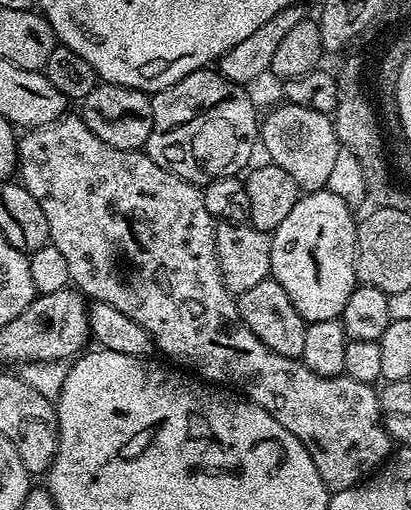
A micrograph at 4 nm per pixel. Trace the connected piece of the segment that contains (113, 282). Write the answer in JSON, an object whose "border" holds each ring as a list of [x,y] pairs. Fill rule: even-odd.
{"border":[[[64,115],[51,125],[42,125],[40,129],[28,129],[18,138],[17,177],[21,184],[27,188],[29,195],[33,195],[33,199],[37,199],[37,203],[41,203],[41,211],[45,211],[45,219],[49,219],[50,244],[55,245],[57,251],[61,251],[61,255],[65,255],[65,260],[69,263],[69,275],[74,288],[88,298],[109,303],[113,307],[117,307],[117,311],[125,311],[125,315],[129,315],[129,319],[141,323],[141,327],[145,327],[145,331],[149,331],[149,335],[155,342],[156,350],[160,354],[163,352],[165,356],[172,357],[176,361],[172,361],[176,366],[187,371],[194,371],[208,383],[234,387],[248,401],[260,405],[265,411],[269,411],[269,415],[273,415],[273,419],[277,419],[277,423],[281,423],[281,427],[285,427],[285,431],[297,435],[297,439],[301,439],[307,446],[309,455],[317,467],[317,475],[321,475],[321,479],[326,483],[328,490],[348,489],[359,484],[368,475],[374,474],[388,460],[393,449],[393,440],[386,431],[384,414],[379,407],[378,392],[370,384],[359,382],[348,375],[318,377],[316,373],[309,371],[309,367],[303,364],[302,360],[277,355],[269,347],[265,347],[265,343],[261,343],[261,339],[257,339],[257,335],[253,335],[253,331],[249,331],[249,327],[241,319],[239,302],[227,290],[221,279],[221,271],[215,254],[215,226],[217,221],[216,218],[209,215],[209,211],[205,207],[203,189],[197,185],[190,185],[188,181],[173,175],[165,167],[153,163],[153,159],[147,156],[146,152],[121,151],[117,147],[109,147],[109,143],[101,143],[101,139],[97,139],[97,135],[93,135],[93,131],[89,131],[89,127],[83,122],[82,116],[71,116]]]}

